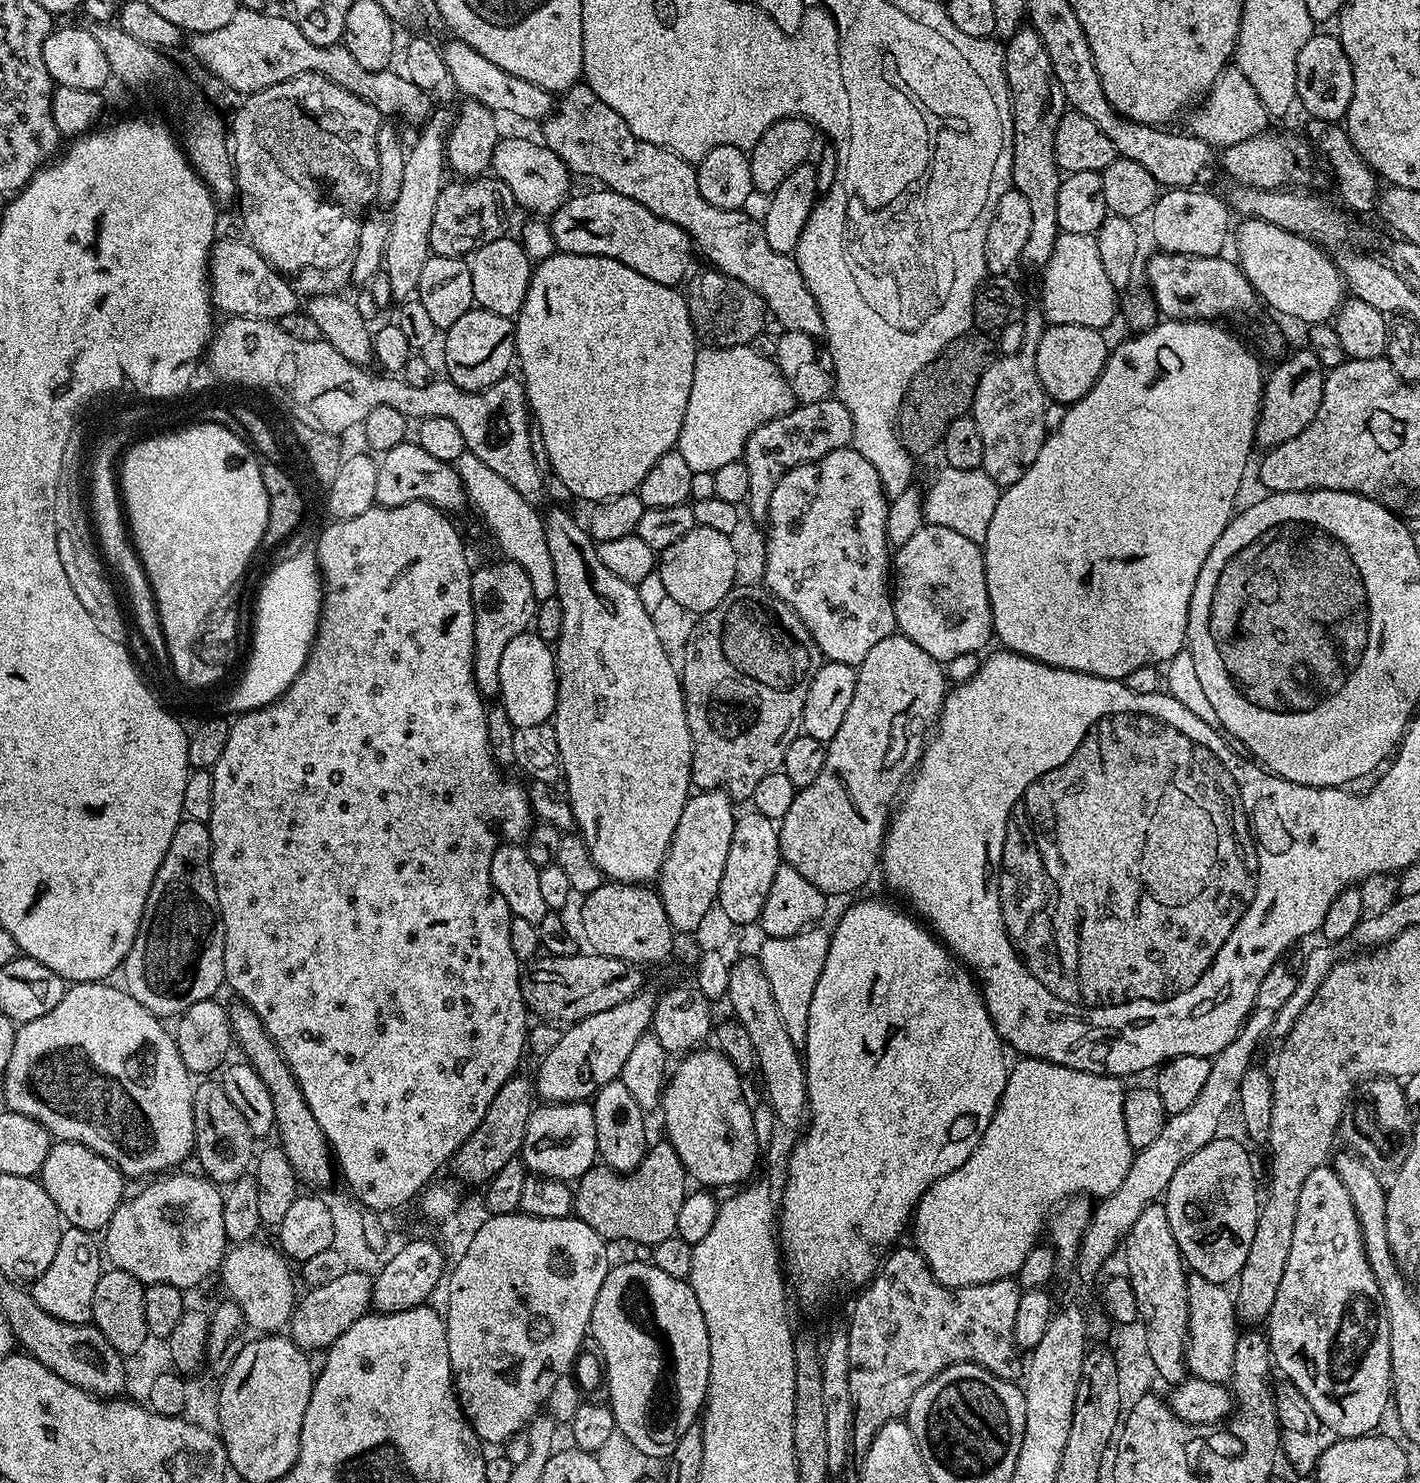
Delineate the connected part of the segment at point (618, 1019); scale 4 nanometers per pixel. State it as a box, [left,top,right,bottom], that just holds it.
[534,990,657,1104]

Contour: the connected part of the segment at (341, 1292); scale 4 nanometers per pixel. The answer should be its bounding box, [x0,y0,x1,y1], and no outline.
[290,1270,373,1354]

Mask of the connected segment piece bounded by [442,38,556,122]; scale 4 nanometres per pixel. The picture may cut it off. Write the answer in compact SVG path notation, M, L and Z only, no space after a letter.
M455 38L449 41L442 48L444 61L451 87L456 87L461 92L461 97L482 102L482 106L501 117L517 116L520 120L540 122L552 114L556 105L553 93L542 90L542 86L534 86L534 82L526 82L526 78L514 78L514 74L506 74L506 70L501 70L494 66L494 62L482 58L482 54L466 46L466 42Z

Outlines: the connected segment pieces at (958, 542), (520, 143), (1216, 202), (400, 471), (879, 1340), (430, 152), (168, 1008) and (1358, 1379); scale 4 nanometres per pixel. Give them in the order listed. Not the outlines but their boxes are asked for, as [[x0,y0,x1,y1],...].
[[892,523,993,662],[491,135,573,218],[1150,186,1230,256],[376,442,465,514],[846,1246,1022,1454],[382,108,454,302],[122,818,225,1018],[1266,1166,1394,1438]]

